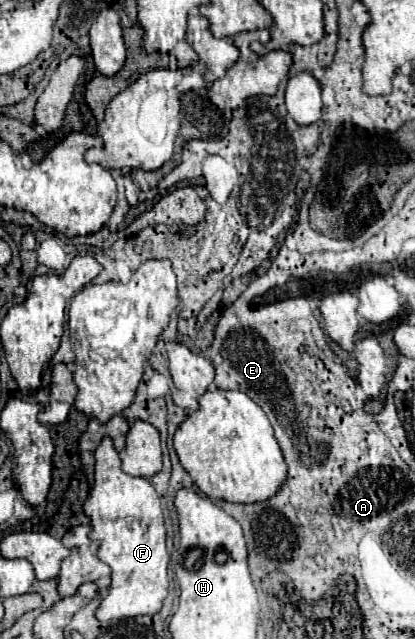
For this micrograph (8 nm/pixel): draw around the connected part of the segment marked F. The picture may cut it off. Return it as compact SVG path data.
M105 437L101 445L95 451L95 487L91 495L87 497L83 509L85 515L91 519L91 539L101 541L99 547L99 559L111 567L111 589L109 595L101 601L97 609L97 619L99 621L109 621L109 619L125 619L125 617L139 617L139 615L155 615L159 613L163 599L167 597L167 587L169 587L169 577L167 577L167 567L169 567L169 553L165 547L165 525L163 525L163 509L159 503L159 495L153 489L153 485L143 479L143 477L133 477L121 471L121 459L113 447L113 439Z

